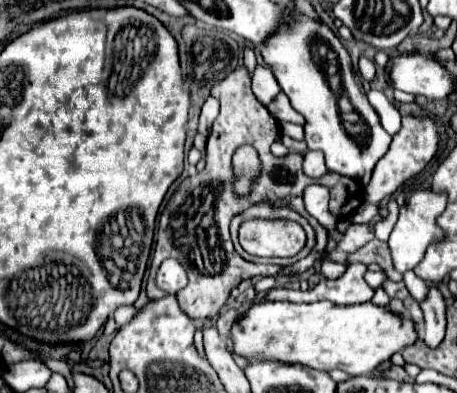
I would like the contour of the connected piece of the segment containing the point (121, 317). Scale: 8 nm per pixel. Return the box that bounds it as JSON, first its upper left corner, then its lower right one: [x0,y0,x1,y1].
[115,306,139,326]

